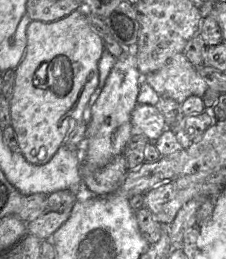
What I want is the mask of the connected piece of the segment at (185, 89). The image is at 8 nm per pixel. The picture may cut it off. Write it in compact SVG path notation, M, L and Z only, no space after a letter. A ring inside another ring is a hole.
M183 52L175 54L161 69L142 76L142 81L149 84L159 96L172 98L179 104L192 95L202 97L208 88Z

